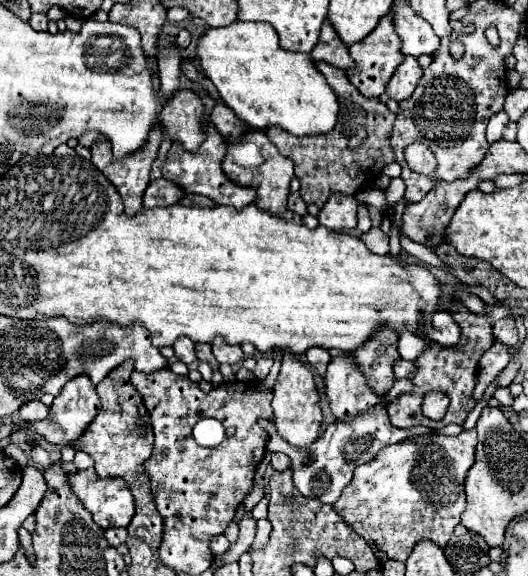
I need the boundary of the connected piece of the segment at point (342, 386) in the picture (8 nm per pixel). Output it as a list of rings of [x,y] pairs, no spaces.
[[[332,359],[324,377],[326,395],[330,411],[336,419],[358,417],[366,409],[374,407],[381,401],[392,401],[402,393],[412,391],[413,384],[409,379],[396,380],[388,395],[376,397],[368,385],[364,385],[364,377],[356,373],[356,365],[352,359]]]

